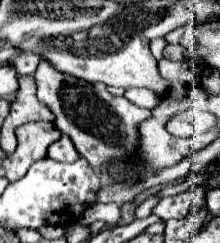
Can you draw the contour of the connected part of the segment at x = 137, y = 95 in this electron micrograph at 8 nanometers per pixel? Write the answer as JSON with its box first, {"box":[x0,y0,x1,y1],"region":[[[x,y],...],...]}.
{"box":[125,88,161,110],"region":[[[131,88],[131,90],[125,92],[125,98],[129,102],[133,102],[135,106],[141,106],[141,108],[147,108],[147,110],[153,110],[161,102],[161,98],[155,92],[145,90],[145,88]]]}

